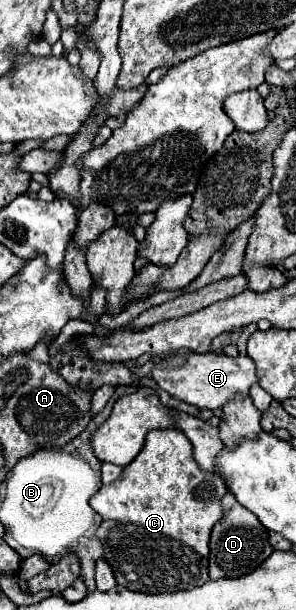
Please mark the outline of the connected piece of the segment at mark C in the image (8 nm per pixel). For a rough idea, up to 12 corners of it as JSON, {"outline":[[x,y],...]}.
{"outline":[[180,429],[90,499],[116,583],[208,581],[226,483]]}

